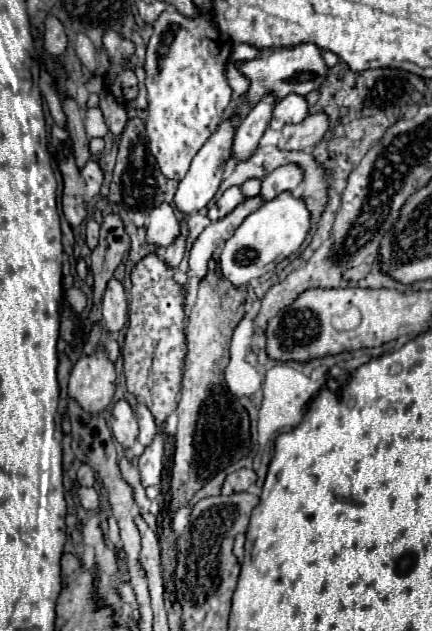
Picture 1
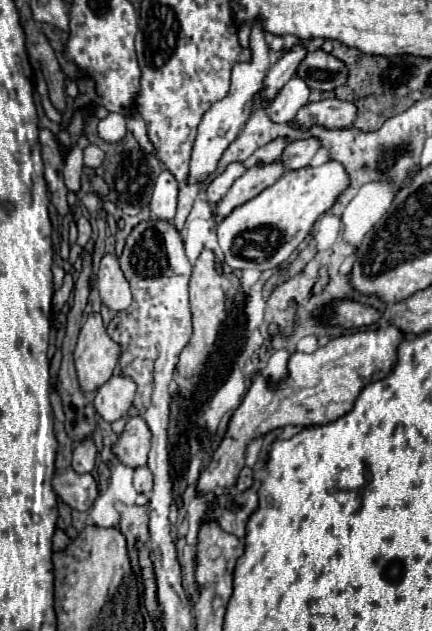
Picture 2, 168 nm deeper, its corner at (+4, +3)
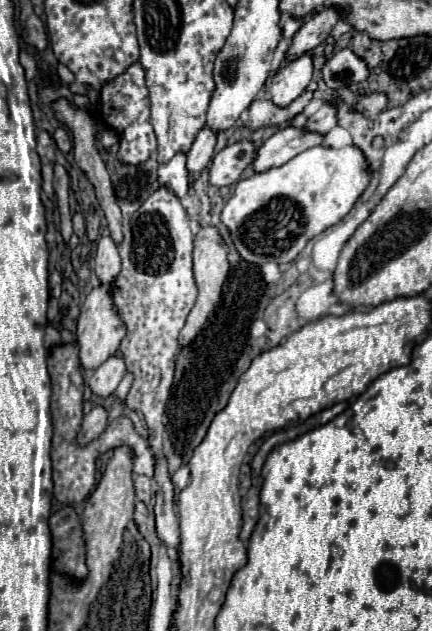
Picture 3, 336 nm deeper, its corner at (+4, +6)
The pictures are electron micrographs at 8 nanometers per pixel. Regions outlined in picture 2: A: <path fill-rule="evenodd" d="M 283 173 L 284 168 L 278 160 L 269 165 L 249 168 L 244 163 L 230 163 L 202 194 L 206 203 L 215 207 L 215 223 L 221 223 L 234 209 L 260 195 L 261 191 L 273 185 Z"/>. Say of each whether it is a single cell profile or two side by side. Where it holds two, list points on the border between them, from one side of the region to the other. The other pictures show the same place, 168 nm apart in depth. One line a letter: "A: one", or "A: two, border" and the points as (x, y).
A: two, border (247, 168), (229, 187), (215, 207)

